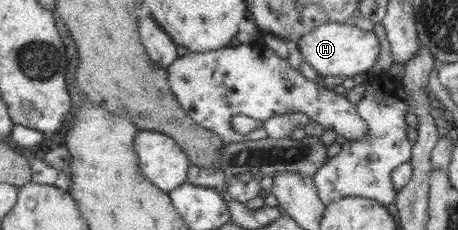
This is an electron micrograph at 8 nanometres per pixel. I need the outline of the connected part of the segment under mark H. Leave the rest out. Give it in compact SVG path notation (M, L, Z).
M352 22L327 23L316 26L295 43L303 61L309 63L321 78L325 76L349 77L369 70L379 58L379 39L373 31L365 32Z

